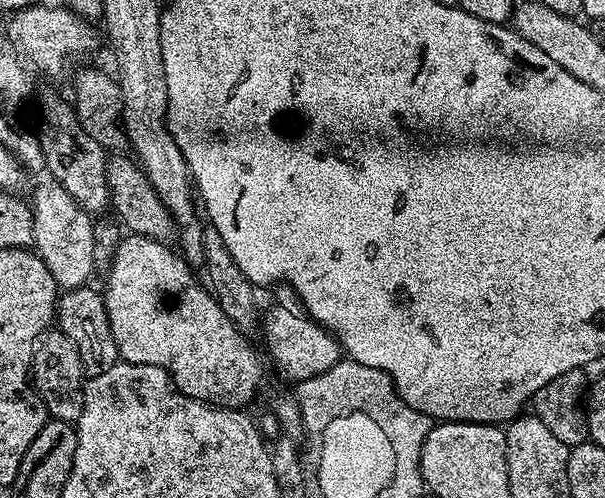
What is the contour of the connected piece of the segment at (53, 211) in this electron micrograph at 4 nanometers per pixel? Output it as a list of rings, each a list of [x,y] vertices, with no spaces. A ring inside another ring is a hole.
[[[47,179],[44,185],[36,187],[35,194],[29,197],[29,204],[33,215],[33,239],[35,240],[33,249],[43,260],[45,267],[49,267],[49,275],[53,275],[56,286],[63,291],[84,288],[90,282],[87,280],[95,269],[92,214],[86,213],[73,199],[73,195],[69,195],[69,191],[65,191],[65,187],[61,187],[53,179]]]

